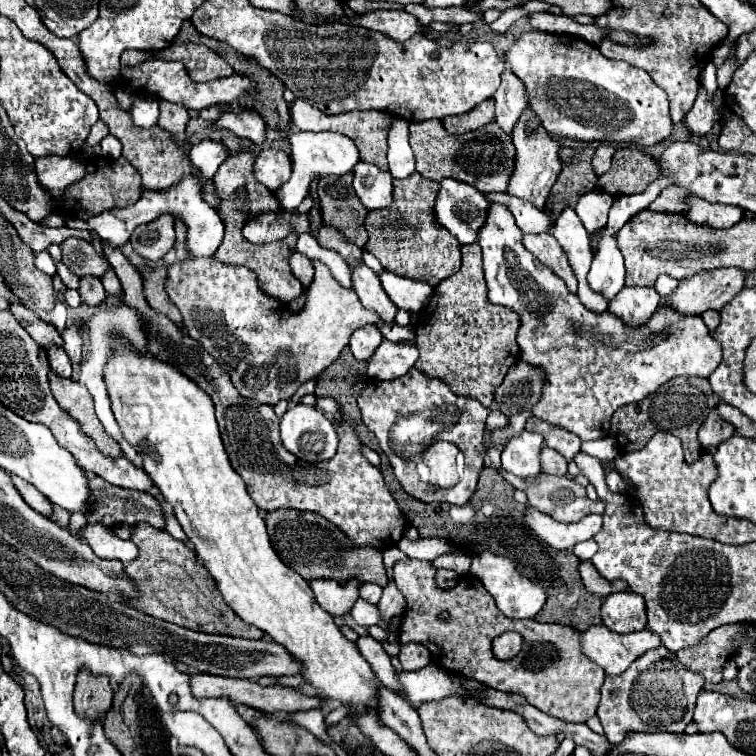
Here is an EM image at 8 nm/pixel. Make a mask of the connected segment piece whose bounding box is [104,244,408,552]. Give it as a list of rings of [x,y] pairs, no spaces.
[[[104,244],[104,254],[122,282],[124,300],[140,312],[144,312],[142,316],[146,316],[146,330],[150,340],[148,352],[178,366],[188,378],[192,378],[204,392],[210,394],[216,406],[216,420],[220,426],[224,448],[230,456],[234,470],[246,482],[248,494],[258,508],[266,512],[276,508],[316,512],[324,516],[328,522],[336,524],[348,536],[348,540],[352,540],[354,546],[362,548],[372,546],[384,552],[386,548],[392,548],[400,542],[400,536],[404,536],[408,520],[400,510],[398,502],[394,500],[394,496],[390,494],[390,490],[386,488],[380,470],[362,456],[360,440],[356,438],[356,432],[350,426],[350,422],[342,420],[346,434],[340,438],[340,446],[334,458],[316,464],[298,460],[280,442],[278,416],[274,414],[272,406],[240,396],[238,390],[232,386],[230,376],[196,340],[186,336],[174,322],[170,322],[166,316],[154,312],[148,306],[144,298],[142,276],[124,258],[124,254],[110,244]]]

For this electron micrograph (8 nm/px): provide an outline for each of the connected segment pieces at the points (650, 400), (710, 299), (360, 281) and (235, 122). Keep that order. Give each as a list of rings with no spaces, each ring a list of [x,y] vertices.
[[[686,376],[672,378],[662,390],[658,390],[656,394],[650,394],[642,402],[626,404],[626,406],[618,408],[612,416],[610,436],[614,436],[618,440],[618,446],[622,452],[634,452],[634,450],[642,450],[656,432],[670,432],[682,440],[686,462],[694,462],[702,454],[702,446],[698,444],[696,432],[702,426],[702,422],[706,420],[708,412],[712,408],[716,408],[718,402],[720,402],[720,398],[712,392],[708,378],[694,378],[694,376],[692,378],[686,378]]]
[[[714,268],[714,270],[702,270],[690,278],[678,280],[678,288],[660,298],[660,306],[668,306],[684,316],[700,316],[706,310],[722,310],[738,292],[744,288],[744,276],[746,272],[738,268]]]
[[[364,264],[352,268],[352,276],[354,276],[354,290],[362,306],[376,312],[382,322],[394,322],[398,308],[390,306],[390,300],[386,298],[386,292],[382,290],[378,276],[374,276],[374,272],[370,272],[370,268],[366,268]]]
[[[244,110],[244,112],[220,112],[220,116],[214,120],[218,128],[230,130],[240,138],[248,138],[254,144],[262,144],[266,134],[266,124],[260,118],[258,112]]]

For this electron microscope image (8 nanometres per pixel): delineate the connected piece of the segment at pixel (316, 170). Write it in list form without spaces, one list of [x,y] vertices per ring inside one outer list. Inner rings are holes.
[[[294,132],[288,136],[290,140],[290,158],[292,158],[292,178],[282,184],[274,194],[278,198],[278,202],[282,204],[284,210],[292,212],[298,208],[298,204],[304,200],[304,196],[308,194],[308,186],[312,182],[314,176],[328,176],[328,174],[336,174],[342,176],[346,172],[350,172],[358,160],[360,160],[360,152],[354,144],[354,140],[350,140],[344,134],[336,134],[336,132]]]

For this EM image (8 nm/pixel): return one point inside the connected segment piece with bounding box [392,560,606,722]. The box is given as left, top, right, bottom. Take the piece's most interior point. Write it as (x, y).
(551, 671)

